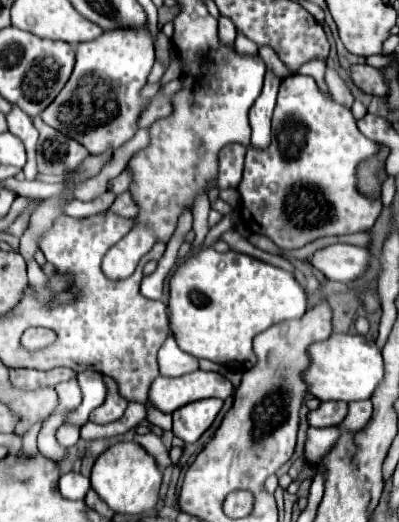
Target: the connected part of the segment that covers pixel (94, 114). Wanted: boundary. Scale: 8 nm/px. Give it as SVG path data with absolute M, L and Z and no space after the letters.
M148 23L142 27L128 27L128 29L112 29L104 31L98 39L78 43L76 45L76 67L72 71L72 77L68 79L66 87L58 93L58 97L40 113L42 121L56 131L64 133L66 137L76 139L82 143L92 155L98 155L106 149L118 149L136 133L136 123L140 117L142 107L148 103L140 99L140 89L146 85L146 79L150 75L155 62L155 49L150 35Z

